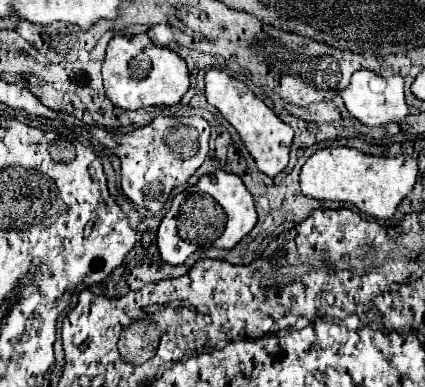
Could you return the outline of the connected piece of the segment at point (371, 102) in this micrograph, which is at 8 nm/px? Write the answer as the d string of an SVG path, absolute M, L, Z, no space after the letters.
M360 69L352 75L350 85L342 91L342 101L354 119L370 127L402 121L408 115L408 105L404 103L404 81L400 75L382 77L368 69Z

